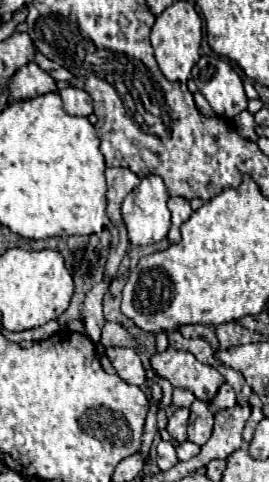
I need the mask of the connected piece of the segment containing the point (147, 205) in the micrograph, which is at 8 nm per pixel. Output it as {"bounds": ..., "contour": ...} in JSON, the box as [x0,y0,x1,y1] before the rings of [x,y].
{"bounds":[122,175,170,245],"contour":[[[156,175],[144,177],[142,183],[136,189],[132,189],[132,193],[128,193],[128,197],[122,201],[122,219],[126,223],[132,245],[150,245],[162,241],[168,235],[170,211],[166,203],[168,203],[168,189],[164,181]]]}

